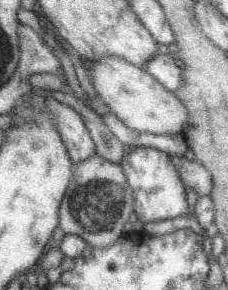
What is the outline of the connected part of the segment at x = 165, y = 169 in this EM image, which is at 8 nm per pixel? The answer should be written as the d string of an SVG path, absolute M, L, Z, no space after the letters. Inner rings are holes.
M134 147L126 153L119 166L123 167L128 183L135 191L135 214L143 224L186 217L188 194L173 155L154 147Z

